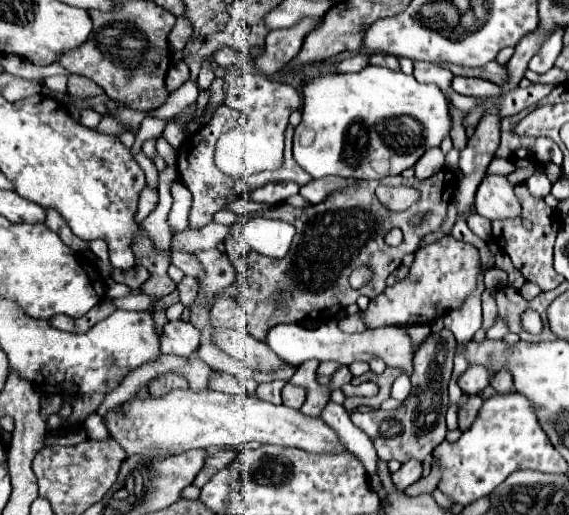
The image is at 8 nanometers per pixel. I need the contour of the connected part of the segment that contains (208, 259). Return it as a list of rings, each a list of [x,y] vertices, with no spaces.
[[[219,249],[197,251],[195,255],[199,257],[199,261],[203,263],[203,267],[207,271],[207,275],[203,279],[203,291],[199,291],[199,295],[205,293],[207,299],[209,299],[209,303],[213,303],[215,293],[219,289],[225,289],[227,285],[233,283],[233,279],[235,279],[235,267],[231,265],[229,257],[223,251],[219,251]]]

